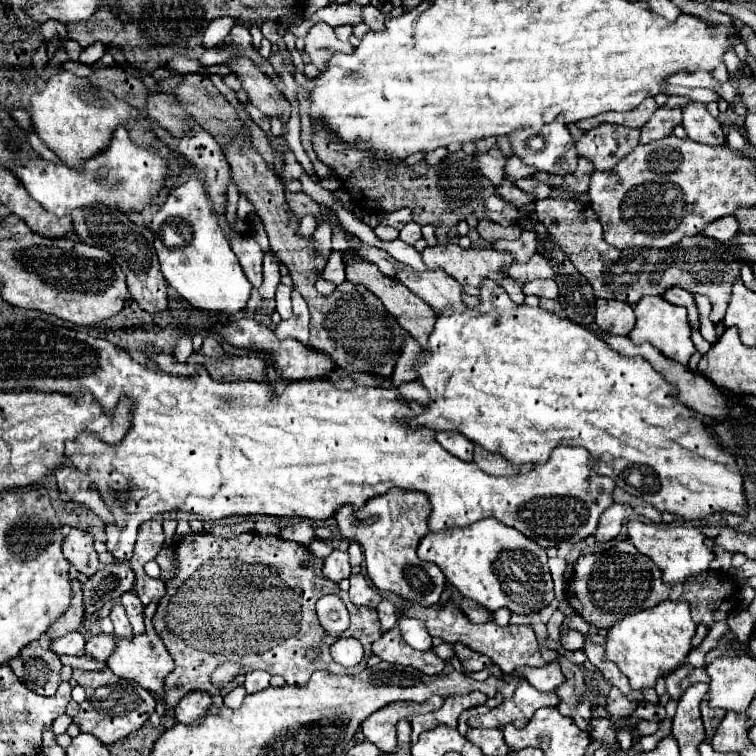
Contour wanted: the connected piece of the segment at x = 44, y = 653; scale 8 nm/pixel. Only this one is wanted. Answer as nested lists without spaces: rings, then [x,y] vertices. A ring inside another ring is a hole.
[[[34,644],[34,658],[22,660],[20,656],[12,658],[8,662],[12,672],[20,678],[22,684],[26,684],[32,692],[52,696],[58,690],[60,684],[60,658],[50,650],[42,648],[40,644]]]

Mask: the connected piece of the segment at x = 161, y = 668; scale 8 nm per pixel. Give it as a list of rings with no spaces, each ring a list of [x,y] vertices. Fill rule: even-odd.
[[[148,620],[148,634],[142,636],[132,636],[132,638],[117,638],[116,648],[110,654],[110,658],[106,660],[106,666],[120,678],[126,680],[134,680],[140,686],[144,686],[150,692],[158,692],[162,696],[162,688],[164,688],[164,676],[168,672],[172,672],[172,658],[168,654],[168,650],[164,648],[164,642],[160,640],[160,636],[156,636],[152,622]]]

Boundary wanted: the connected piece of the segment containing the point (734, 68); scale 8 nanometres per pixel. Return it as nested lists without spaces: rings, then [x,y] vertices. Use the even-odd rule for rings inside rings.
[[[729,49],[723,57],[730,76],[735,75],[742,67],[742,62],[737,57],[733,49]]]

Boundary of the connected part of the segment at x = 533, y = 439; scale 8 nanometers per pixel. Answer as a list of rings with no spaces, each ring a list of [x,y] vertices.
[[[482,290],[478,296],[478,306],[474,308],[466,308],[462,312],[456,312],[452,308],[444,308],[444,312],[436,312],[436,322],[434,322],[434,330],[428,336],[428,348],[420,352],[420,356],[414,360],[414,370],[416,370],[416,382],[422,384],[428,394],[430,394],[430,402],[424,406],[424,412],[412,420],[408,420],[412,430],[418,428],[430,428],[430,430],[452,430],[452,432],[460,432],[464,434],[470,442],[490,450],[490,452],[500,452],[502,456],[506,456],[506,460],[510,460],[512,464],[526,464],[526,462],[544,462],[548,460],[550,452],[554,446],[582,446],[590,452],[592,460],[598,460],[598,470],[602,476],[610,476],[616,486],[624,488],[626,492],[630,492],[632,496],[640,496],[642,500],[646,500],[648,504],[656,506],[660,512],[674,512],[686,520],[698,520],[704,518],[708,514],[714,512],[736,512],[736,514],[746,514],[746,498],[742,492],[742,476],[740,470],[736,466],[736,460],[732,454],[726,454],[718,444],[716,438],[710,432],[704,432],[704,422],[694,418],[694,410],[684,408],[684,404],[680,404],[674,396],[672,396],[672,386],[666,384],[664,376],[656,374],[654,368],[650,368],[650,364],[640,358],[626,358],[620,356],[618,352],[614,352],[612,348],[608,348],[604,344],[604,340],[600,340],[598,336],[594,336],[588,328],[568,320],[568,318],[560,318],[558,314],[546,312],[542,308],[530,308],[528,304],[516,304],[508,310],[498,308],[494,302],[490,302],[488,298],[482,298]]]

